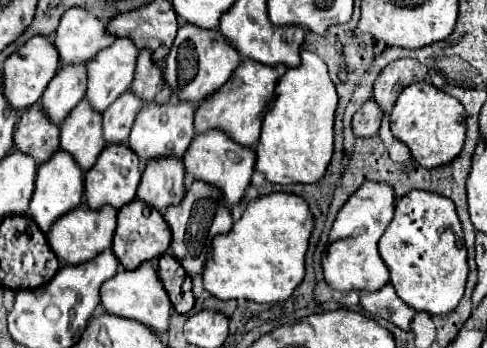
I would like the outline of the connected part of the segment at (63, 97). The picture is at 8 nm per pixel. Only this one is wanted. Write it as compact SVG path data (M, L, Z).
M86 66L60 68L40 98L42 112L60 126L86 92Z

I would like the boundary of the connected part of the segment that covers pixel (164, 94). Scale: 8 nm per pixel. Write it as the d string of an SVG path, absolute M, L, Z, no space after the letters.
M140 52L138 54L138 64L136 64L136 74L134 74L134 82L130 86L130 90L142 98L144 102L158 102L158 104L166 104L170 100L170 90L164 84L162 78L162 68L158 68L152 62L152 54L150 52Z

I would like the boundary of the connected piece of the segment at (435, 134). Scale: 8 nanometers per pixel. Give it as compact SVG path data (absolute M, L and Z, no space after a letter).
M416 82L398 96L390 114L390 128L392 134L410 148L412 158L420 166L436 168L452 162L460 154L466 134L466 112L454 96L448 96L440 88L436 90L434 84Z

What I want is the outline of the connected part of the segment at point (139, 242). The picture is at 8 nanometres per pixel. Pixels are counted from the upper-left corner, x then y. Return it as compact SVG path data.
M134 200L132 204L126 204L118 212L118 228L116 228L116 234L114 234L112 252L116 254L116 258L120 260L124 270L136 270L142 262L156 260L162 254L166 254L170 240L172 240L170 228L168 228L166 220L162 218L162 214L156 212L154 208L150 208L148 204Z

